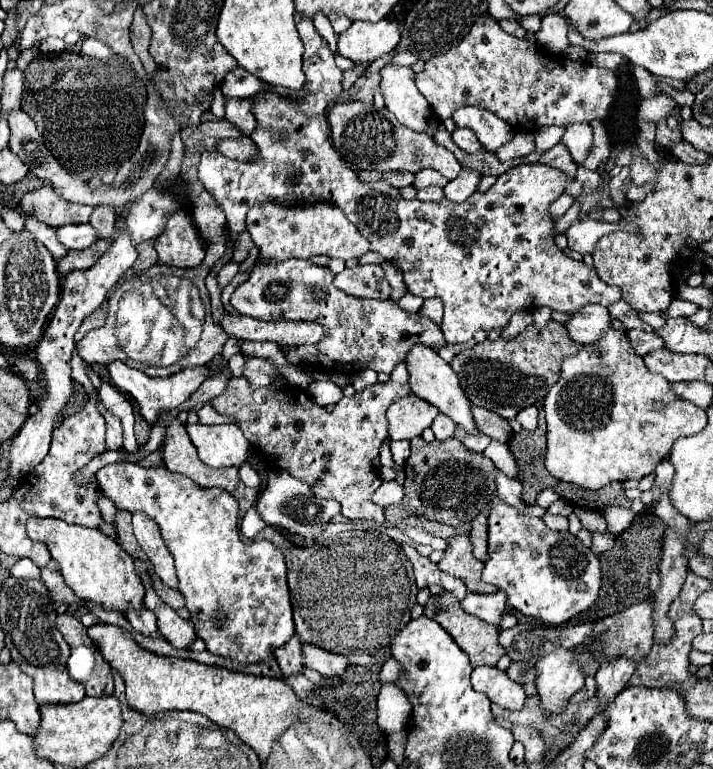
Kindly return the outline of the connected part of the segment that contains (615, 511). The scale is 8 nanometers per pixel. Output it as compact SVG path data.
M609 506L607 510L601 510L599 514L603 516L603 520L607 524L607 530L615 536L625 532L631 526L633 518L635 518L635 514L631 514L631 510L621 508L621 506Z

